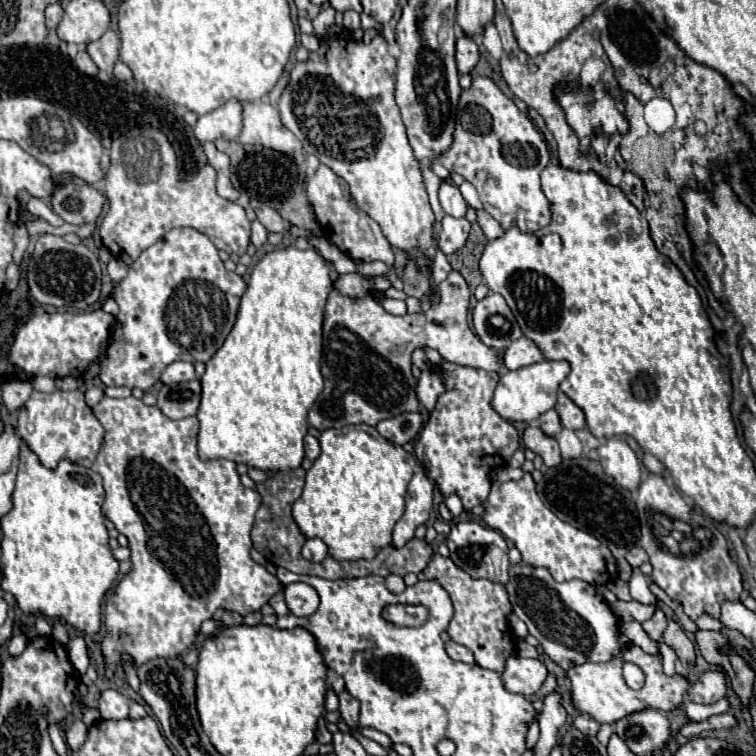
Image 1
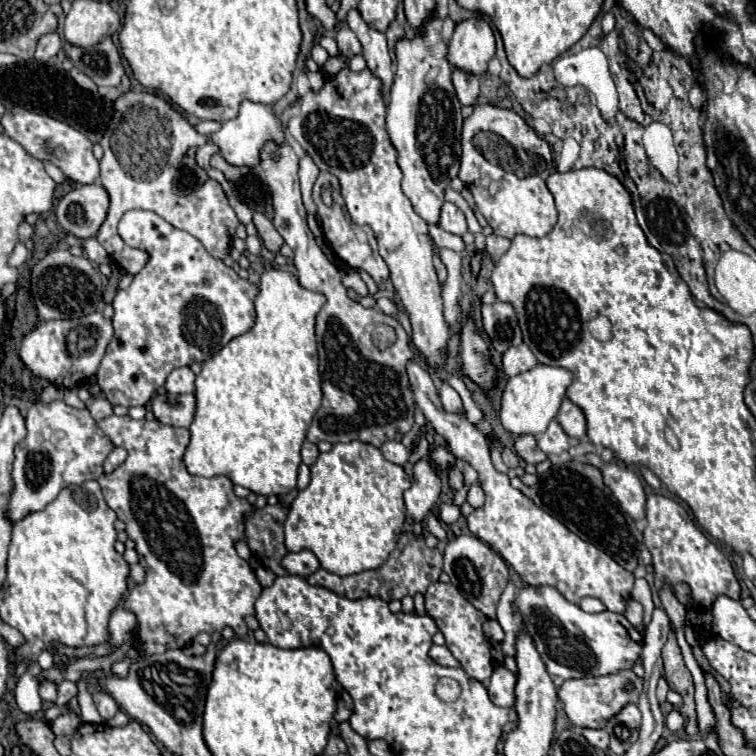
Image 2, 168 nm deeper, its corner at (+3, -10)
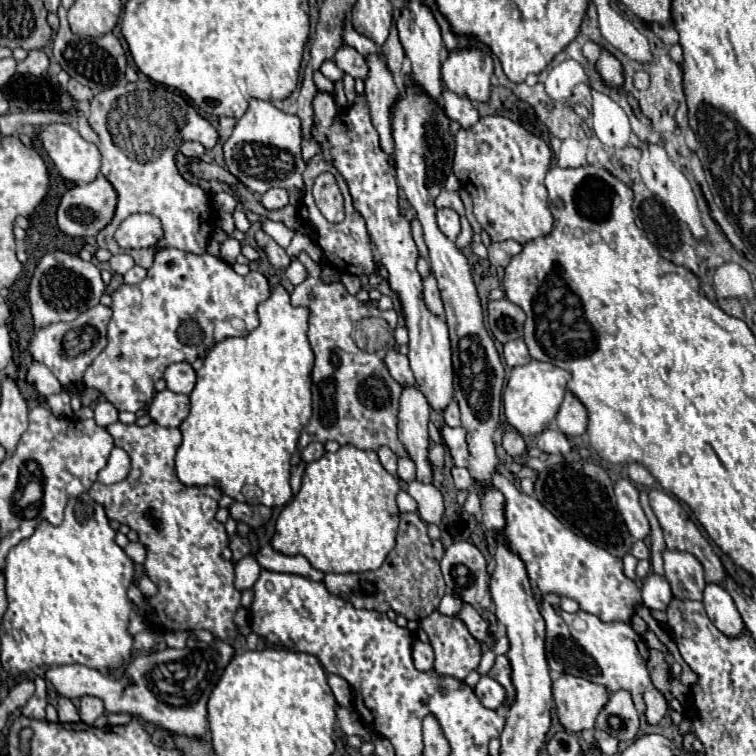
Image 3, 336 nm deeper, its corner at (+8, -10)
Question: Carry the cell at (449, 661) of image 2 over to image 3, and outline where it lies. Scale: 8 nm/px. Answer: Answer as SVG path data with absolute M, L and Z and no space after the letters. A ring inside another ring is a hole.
M414 640L412 644L412 660L414 660L414 666L418 670L432 670L432 664L434 664L434 652L432 652L432 646L426 644L426 642L420 642L420 640Z

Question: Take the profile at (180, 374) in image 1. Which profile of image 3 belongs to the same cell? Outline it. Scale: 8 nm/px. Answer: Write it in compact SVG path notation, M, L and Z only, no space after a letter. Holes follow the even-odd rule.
M178 362L166 368L164 380L166 380L168 390L178 392L178 394L190 394L196 384L196 372L188 362Z

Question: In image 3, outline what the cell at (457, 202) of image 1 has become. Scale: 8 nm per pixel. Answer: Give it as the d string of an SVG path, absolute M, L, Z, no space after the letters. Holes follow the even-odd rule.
M440 208L440 210L436 210L436 220L438 220L438 228L444 232L444 236L454 242L456 236L460 234L458 214L452 208Z

